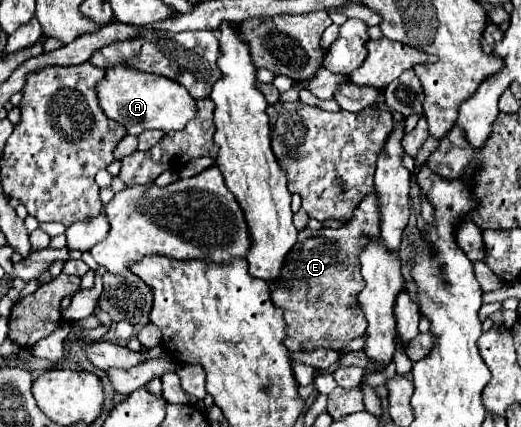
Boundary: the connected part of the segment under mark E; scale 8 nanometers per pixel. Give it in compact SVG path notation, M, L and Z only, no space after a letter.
M375 192L367 194L367 198L359 202L355 214L341 228L305 228L299 232L297 244L289 252L281 276L273 284L271 292L273 304L285 312L287 332L283 344L289 352L311 352L317 348L341 350L349 340L365 334L367 320L357 302L357 294L363 290L359 254L375 236L379 236Z

